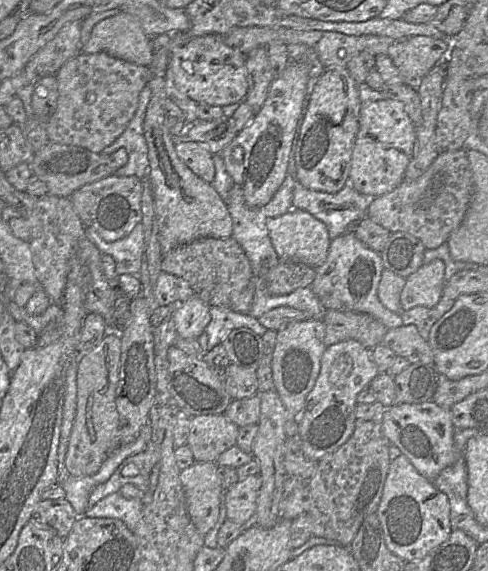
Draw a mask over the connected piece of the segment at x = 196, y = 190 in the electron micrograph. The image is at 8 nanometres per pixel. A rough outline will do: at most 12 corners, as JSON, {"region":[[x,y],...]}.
{"region":[[167,76],[148,81],[143,130],[162,256],[228,238],[211,183],[179,158],[165,125]]}

